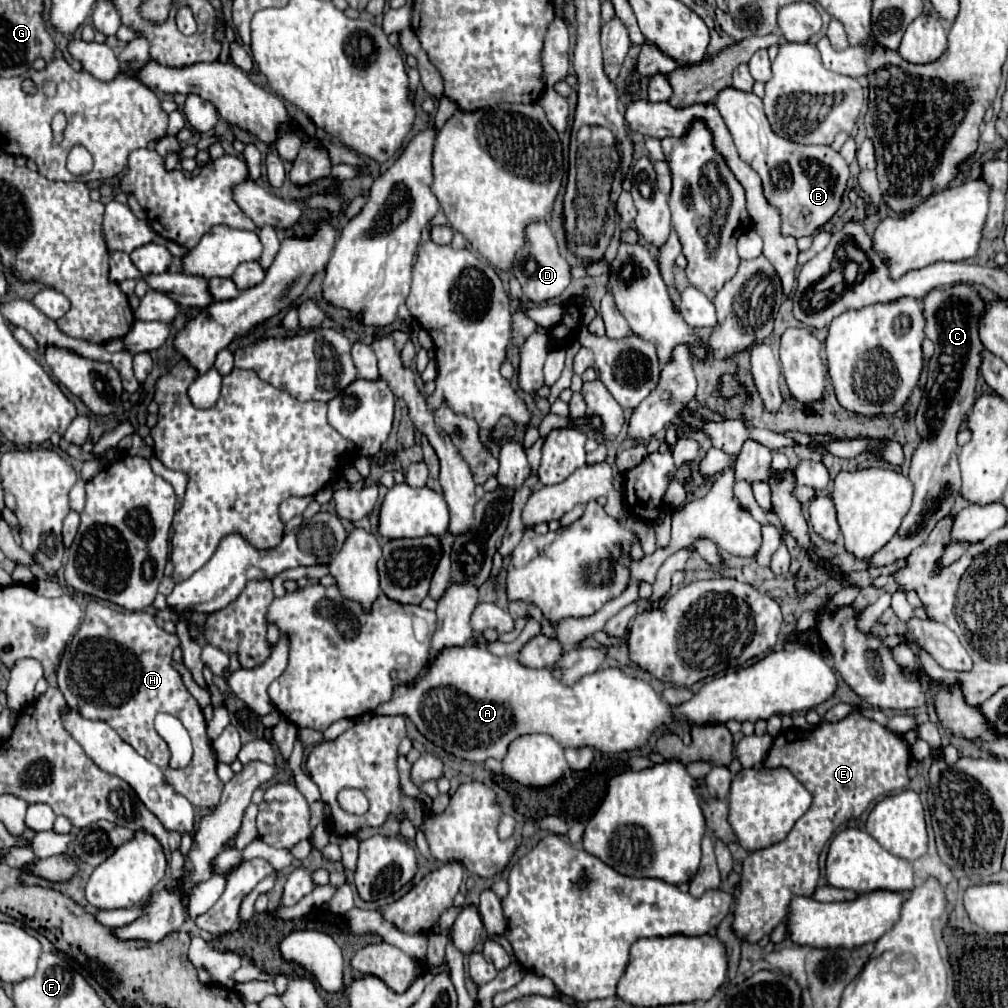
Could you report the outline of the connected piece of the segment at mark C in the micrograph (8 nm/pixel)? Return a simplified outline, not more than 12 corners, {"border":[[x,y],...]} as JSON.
{"border":[[932,289],[936,349],[916,413],[914,499],[868,559],[906,559],[960,493],[956,435],[976,401],[986,301]]}

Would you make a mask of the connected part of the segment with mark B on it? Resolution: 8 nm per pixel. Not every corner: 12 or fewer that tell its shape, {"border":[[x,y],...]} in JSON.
{"border":[[728,87],[716,105],[760,175],[784,235],[822,229],[850,171],[828,145],[776,135],[762,99]]}

